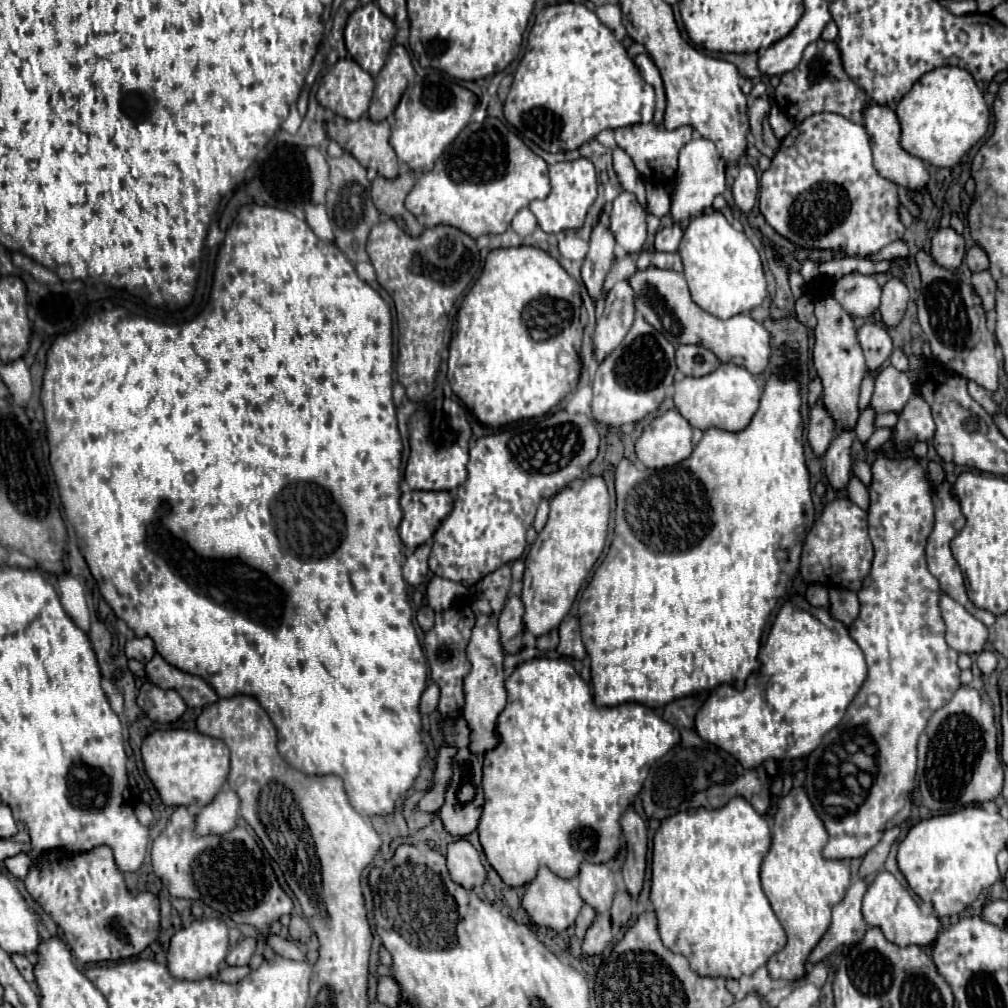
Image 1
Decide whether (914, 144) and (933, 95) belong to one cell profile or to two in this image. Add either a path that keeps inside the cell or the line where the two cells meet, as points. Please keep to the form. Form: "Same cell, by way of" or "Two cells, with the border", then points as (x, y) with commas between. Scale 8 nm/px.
Same cell, by way of (913, 131)

